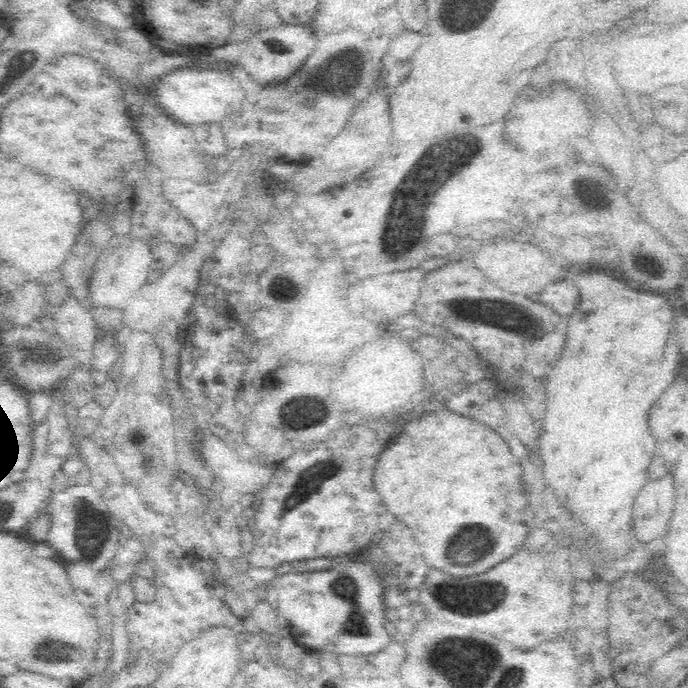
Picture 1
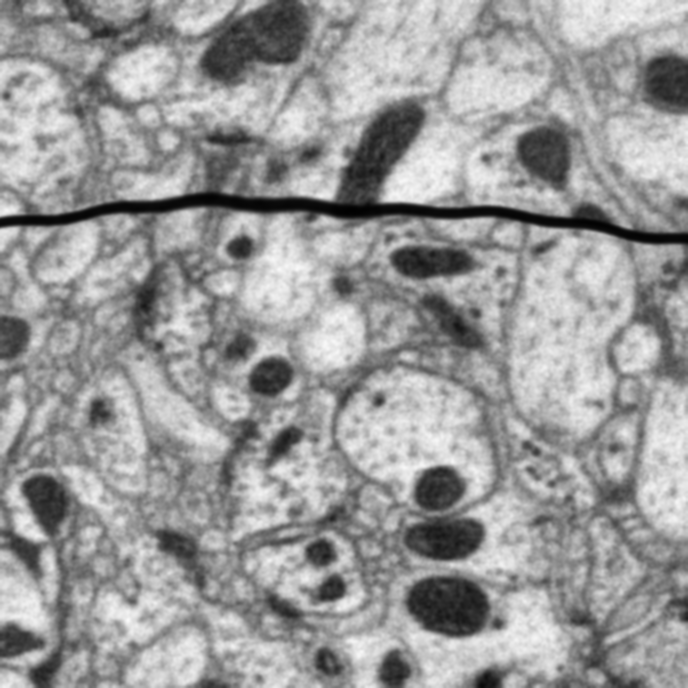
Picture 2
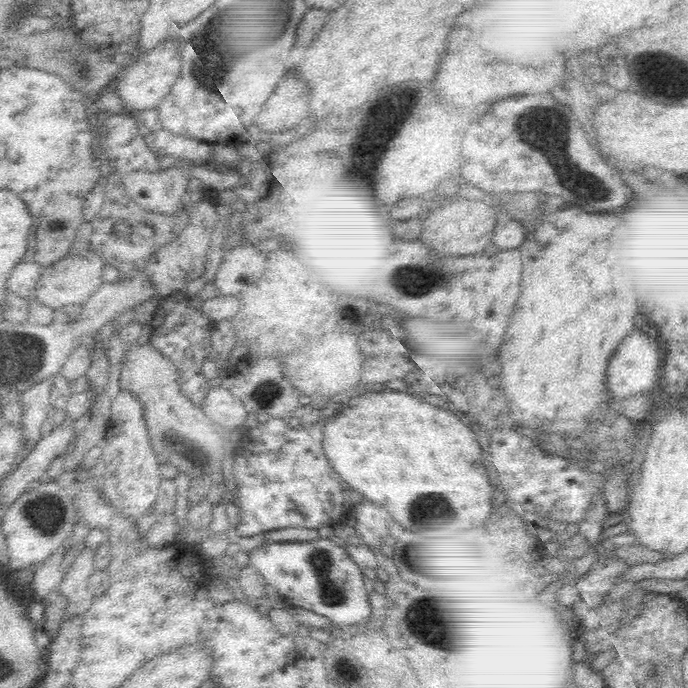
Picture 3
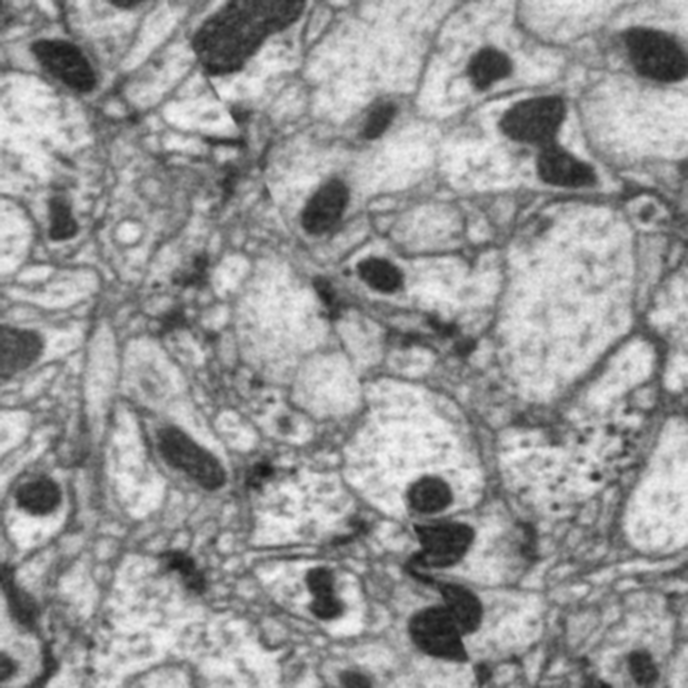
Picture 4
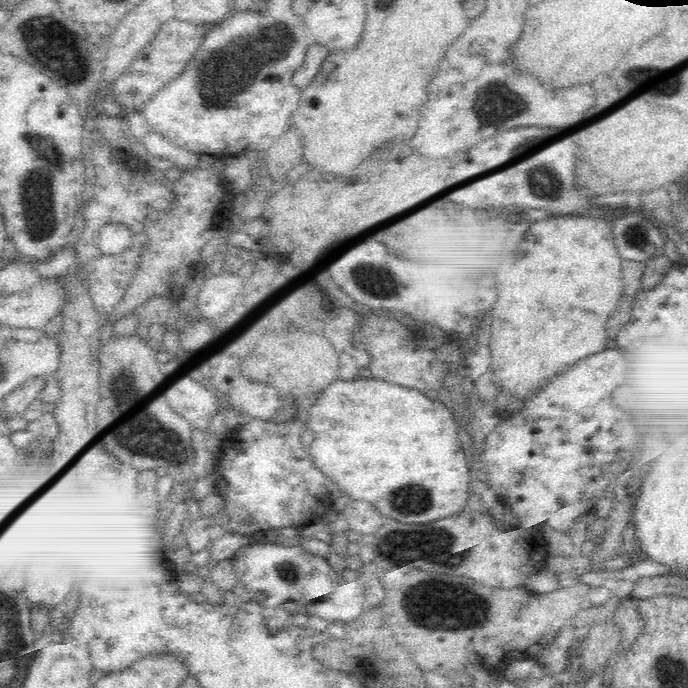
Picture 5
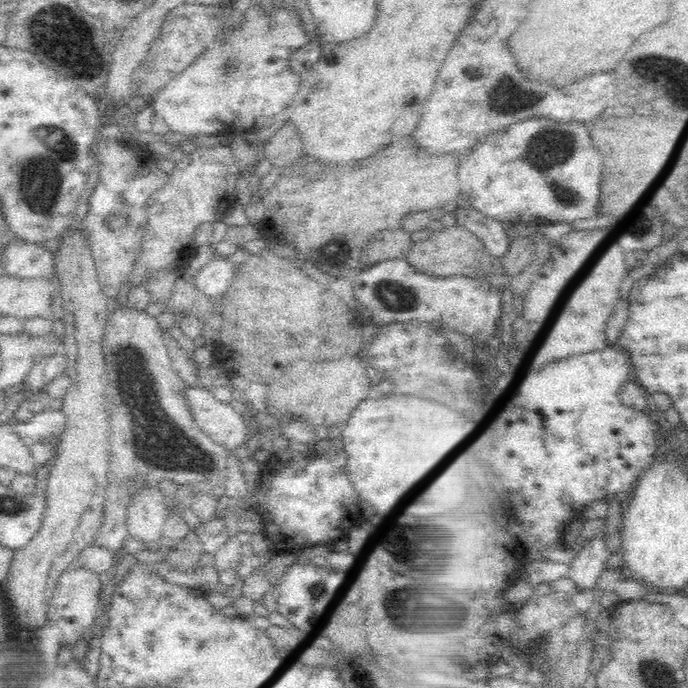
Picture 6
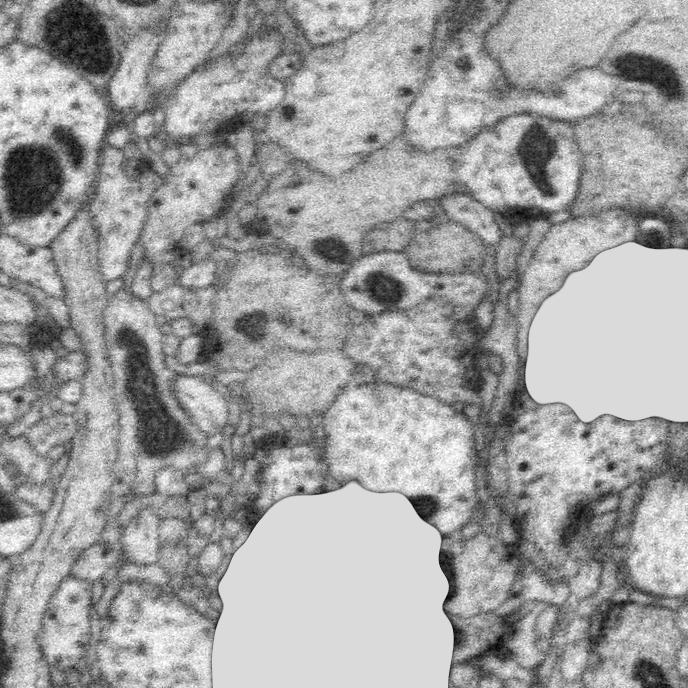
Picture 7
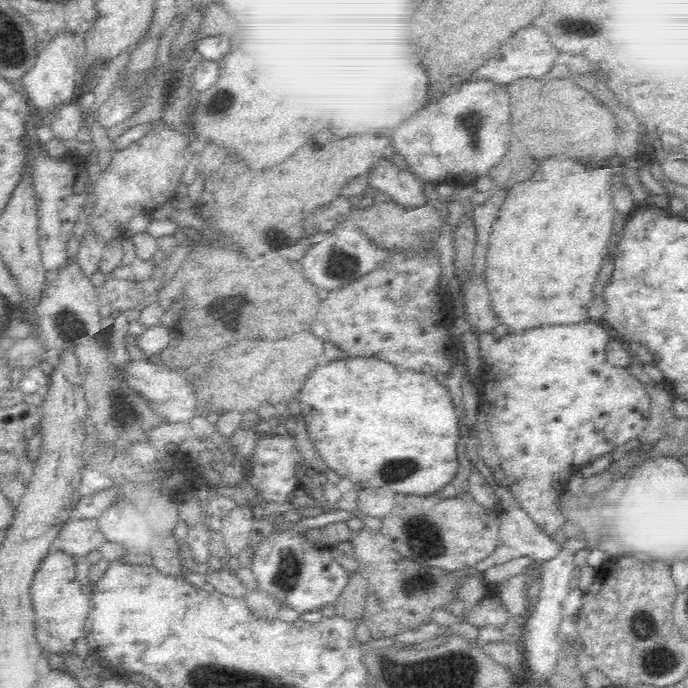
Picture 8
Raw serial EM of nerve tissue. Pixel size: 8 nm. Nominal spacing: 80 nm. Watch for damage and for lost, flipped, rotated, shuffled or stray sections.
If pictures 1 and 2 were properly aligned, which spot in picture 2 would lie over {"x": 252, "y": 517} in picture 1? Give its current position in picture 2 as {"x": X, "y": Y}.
{"x": 227, "y": 487}

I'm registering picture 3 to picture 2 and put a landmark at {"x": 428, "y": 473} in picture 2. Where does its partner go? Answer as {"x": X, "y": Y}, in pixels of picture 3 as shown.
{"x": 423, "y": 495}

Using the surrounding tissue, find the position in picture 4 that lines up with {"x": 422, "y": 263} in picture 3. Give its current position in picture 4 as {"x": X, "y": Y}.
{"x": 395, "y": 255}

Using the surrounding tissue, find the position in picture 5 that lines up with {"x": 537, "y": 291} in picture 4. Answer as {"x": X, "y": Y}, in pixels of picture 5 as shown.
{"x": 527, "y": 304}

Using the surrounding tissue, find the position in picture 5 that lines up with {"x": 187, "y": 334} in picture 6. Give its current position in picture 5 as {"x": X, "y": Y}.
{"x": 181, "y": 352}

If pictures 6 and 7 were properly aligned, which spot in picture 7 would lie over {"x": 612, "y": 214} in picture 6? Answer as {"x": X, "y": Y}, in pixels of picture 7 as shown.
{"x": 596, "y": 208}

